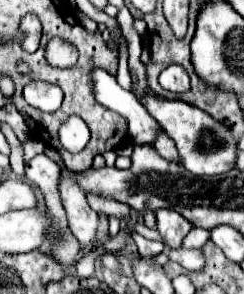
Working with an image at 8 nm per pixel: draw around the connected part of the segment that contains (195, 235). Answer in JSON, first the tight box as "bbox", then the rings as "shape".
{"bbox":[181,226,209,250],"shape":[[[195,226],[195,228],[191,228],[191,232],[185,236],[181,248],[187,248],[187,250],[189,250],[189,248],[201,248],[207,240],[209,240],[209,232]]]}

